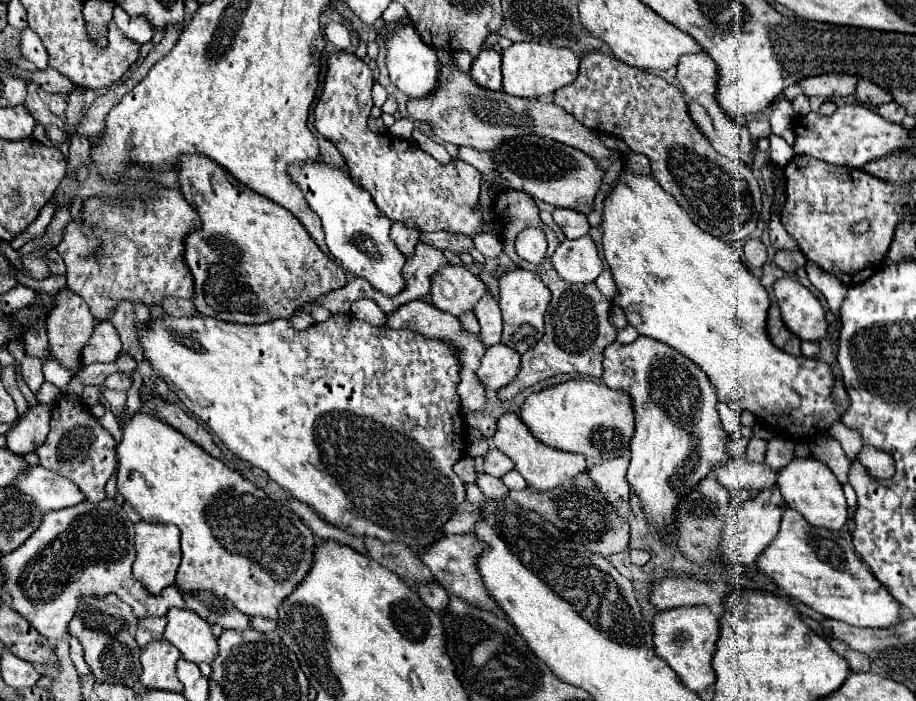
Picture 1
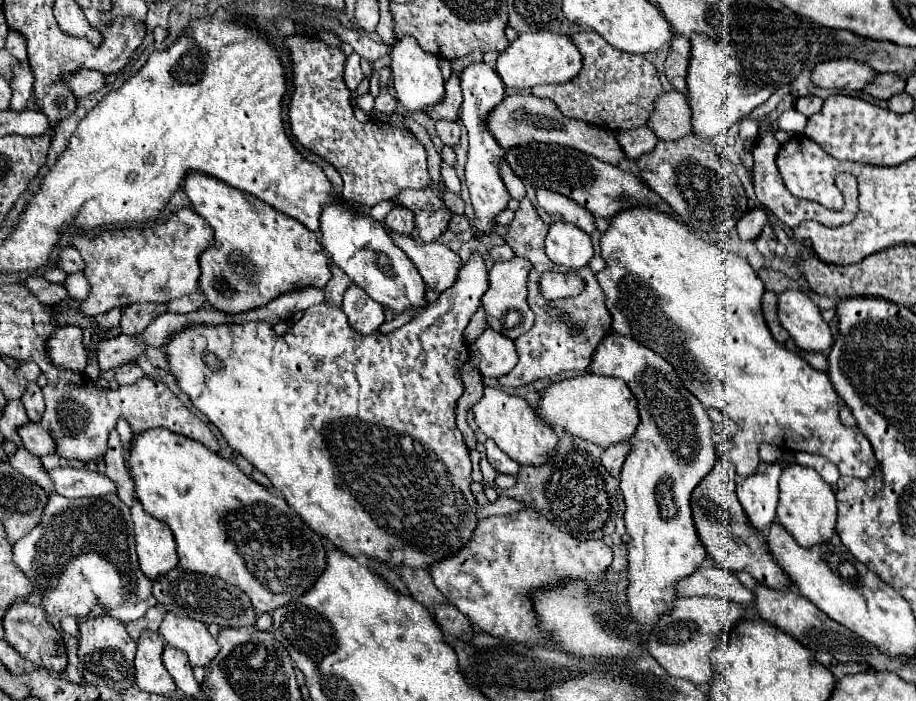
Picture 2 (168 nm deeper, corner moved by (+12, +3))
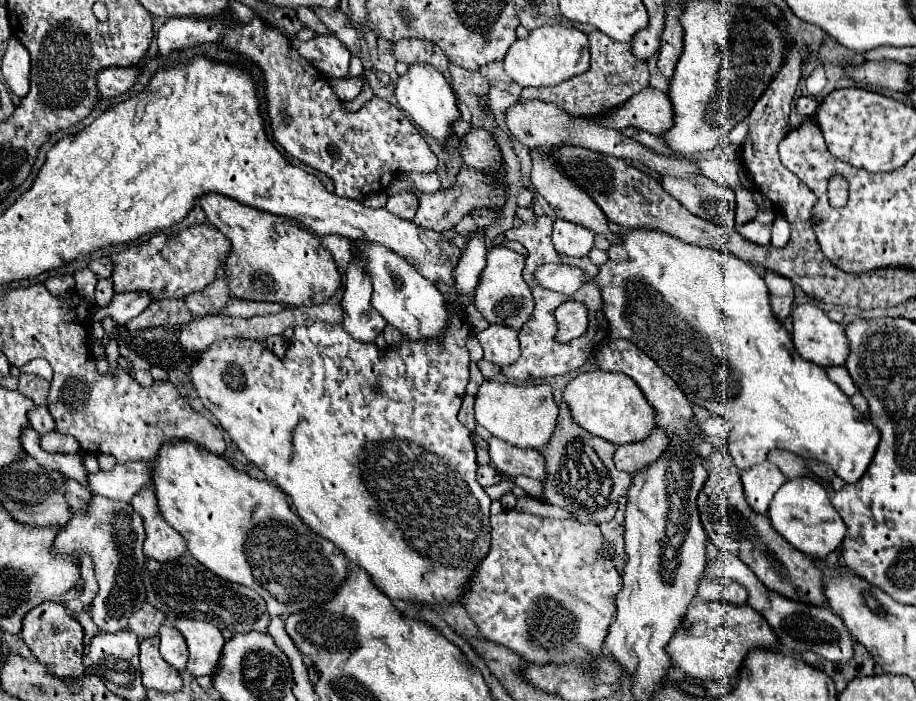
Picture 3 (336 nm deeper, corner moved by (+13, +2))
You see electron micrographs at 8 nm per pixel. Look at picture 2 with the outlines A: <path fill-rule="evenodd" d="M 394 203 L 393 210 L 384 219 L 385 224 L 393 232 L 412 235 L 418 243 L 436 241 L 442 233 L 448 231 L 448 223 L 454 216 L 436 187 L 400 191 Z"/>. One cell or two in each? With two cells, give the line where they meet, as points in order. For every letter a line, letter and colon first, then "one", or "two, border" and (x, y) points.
A: two, border (395, 204), (403, 204), (413, 214), (414, 226), (410, 234)

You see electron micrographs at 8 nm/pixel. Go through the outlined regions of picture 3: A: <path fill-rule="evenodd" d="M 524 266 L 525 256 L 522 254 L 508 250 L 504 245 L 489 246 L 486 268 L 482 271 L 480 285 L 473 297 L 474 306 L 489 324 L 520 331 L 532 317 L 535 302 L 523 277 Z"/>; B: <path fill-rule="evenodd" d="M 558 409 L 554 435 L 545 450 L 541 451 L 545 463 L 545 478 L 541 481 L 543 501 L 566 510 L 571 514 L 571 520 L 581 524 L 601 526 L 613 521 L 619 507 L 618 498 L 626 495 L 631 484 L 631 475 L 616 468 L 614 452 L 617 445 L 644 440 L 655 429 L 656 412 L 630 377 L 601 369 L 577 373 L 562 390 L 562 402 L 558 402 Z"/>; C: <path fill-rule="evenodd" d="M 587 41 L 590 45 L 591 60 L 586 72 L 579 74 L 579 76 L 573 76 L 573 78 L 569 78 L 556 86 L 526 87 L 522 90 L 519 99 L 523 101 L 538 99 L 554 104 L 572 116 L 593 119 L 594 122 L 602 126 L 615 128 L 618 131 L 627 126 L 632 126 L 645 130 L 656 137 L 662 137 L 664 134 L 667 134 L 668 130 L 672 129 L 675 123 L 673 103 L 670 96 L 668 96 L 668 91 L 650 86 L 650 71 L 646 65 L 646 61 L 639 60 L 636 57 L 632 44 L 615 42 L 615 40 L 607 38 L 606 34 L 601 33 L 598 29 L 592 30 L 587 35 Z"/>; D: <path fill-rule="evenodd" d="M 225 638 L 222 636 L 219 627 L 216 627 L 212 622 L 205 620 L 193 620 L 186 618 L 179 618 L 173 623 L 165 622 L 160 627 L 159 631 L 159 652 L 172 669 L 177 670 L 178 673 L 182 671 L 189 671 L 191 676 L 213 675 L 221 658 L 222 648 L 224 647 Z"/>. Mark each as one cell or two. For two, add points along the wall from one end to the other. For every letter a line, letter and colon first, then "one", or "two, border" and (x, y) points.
A: one
B: two, border (563, 400), (568, 408), (571, 419), (581, 428), (616, 445)
C: two, border (649, 85), (632, 95), (621, 105), (613, 108), (606, 115), (593, 119)
D: two, border (173, 623), (172, 625), (179, 631), (186, 644), (188, 651), (186, 660), (187, 670)

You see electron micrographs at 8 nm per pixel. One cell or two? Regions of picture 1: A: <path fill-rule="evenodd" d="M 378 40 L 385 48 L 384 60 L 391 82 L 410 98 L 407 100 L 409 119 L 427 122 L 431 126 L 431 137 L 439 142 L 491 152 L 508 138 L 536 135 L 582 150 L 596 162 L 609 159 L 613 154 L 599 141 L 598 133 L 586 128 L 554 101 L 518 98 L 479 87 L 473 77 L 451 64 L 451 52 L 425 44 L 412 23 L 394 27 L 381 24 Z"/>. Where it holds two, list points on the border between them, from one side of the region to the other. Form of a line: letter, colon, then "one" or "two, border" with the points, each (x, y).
A: two, border (434, 49), (433, 51), (439, 66), (436, 88), (427, 95), (410, 99)

